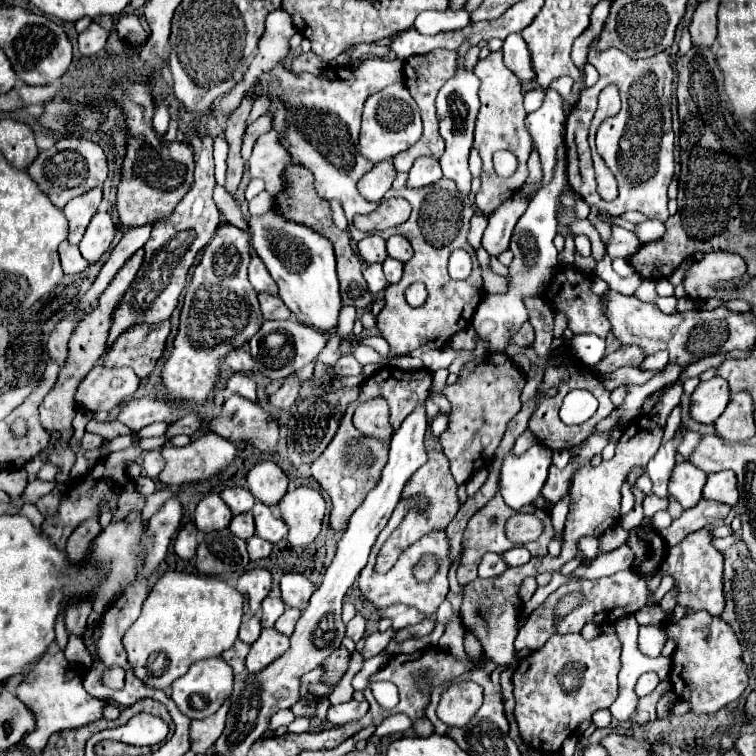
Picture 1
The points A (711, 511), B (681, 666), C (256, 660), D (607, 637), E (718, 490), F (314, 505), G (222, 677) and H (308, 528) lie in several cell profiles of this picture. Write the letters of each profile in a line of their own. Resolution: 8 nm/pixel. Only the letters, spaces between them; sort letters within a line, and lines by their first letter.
A
B
C
D
E
F H
G

